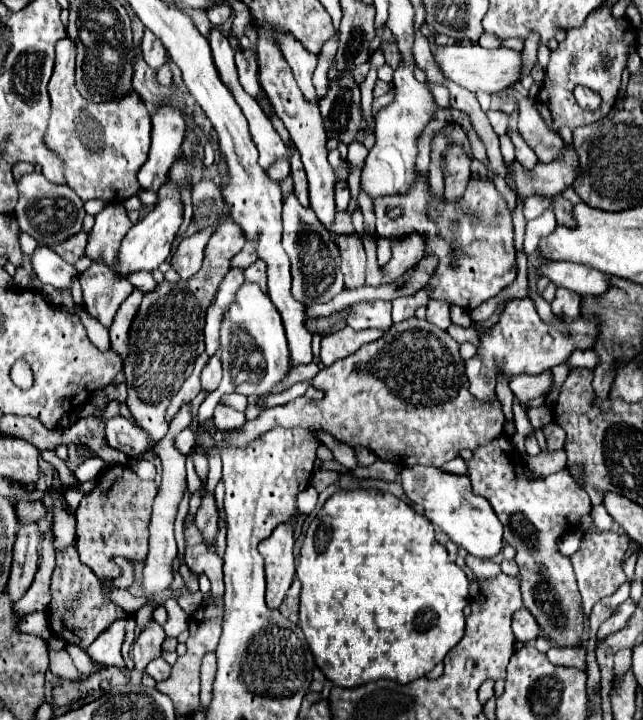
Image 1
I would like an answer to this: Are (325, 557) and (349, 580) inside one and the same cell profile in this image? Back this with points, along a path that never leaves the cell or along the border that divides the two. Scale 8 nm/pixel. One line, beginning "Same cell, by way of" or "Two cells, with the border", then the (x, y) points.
Same cell, by way of (335, 565)

